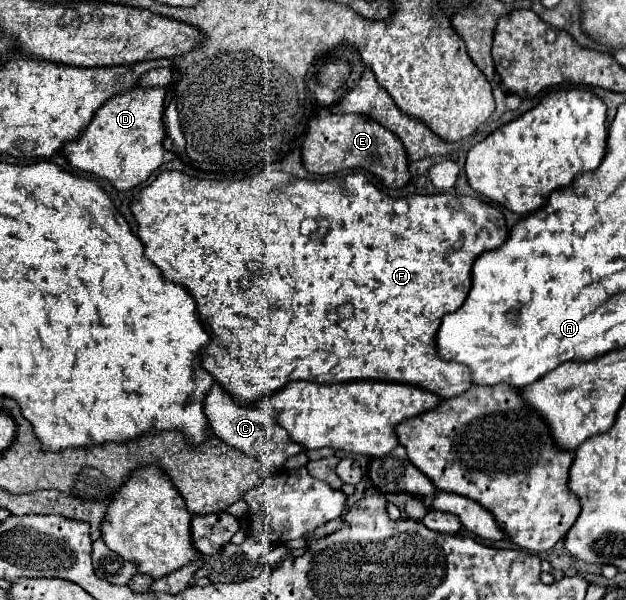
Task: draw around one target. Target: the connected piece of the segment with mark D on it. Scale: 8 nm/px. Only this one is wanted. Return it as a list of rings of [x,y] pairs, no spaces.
[[[134,87],[124,95],[112,97],[104,107],[100,107],[100,111],[96,111],[82,137],[64,147],[70,165],[110,181],[118,191],[144,183],[160,165],[174,159],[174,153],[166,151],[162,145],[164,99],[164,87]]]

